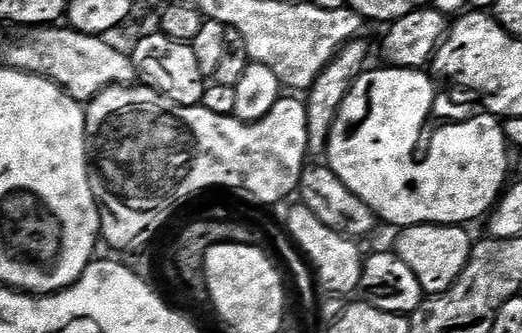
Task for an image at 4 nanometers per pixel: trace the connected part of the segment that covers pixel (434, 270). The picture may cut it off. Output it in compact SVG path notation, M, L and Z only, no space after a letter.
M414 224L398 233L393 250L401 262L413 270L424 293L427 296L439 296L449 290L453 282L457 282L461 270L465 270L465 262L469 262L473 236L467 231L466 227L458 224Z

